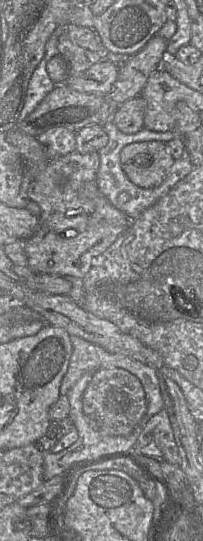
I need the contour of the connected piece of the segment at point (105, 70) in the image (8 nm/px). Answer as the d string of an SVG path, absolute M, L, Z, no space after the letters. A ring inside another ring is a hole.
M103 59L79 77L68 78L65 84L79 92L107 95L112 90L118 74L119 65L110 59Z

